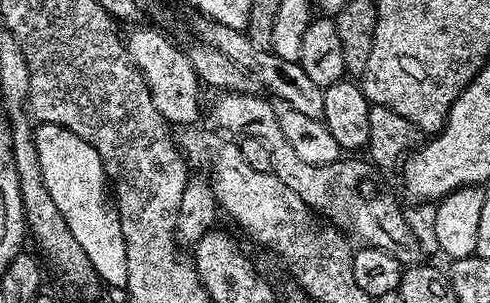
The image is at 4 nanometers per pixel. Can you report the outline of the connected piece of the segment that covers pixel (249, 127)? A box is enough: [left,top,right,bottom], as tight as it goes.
[214,92,423,267]

